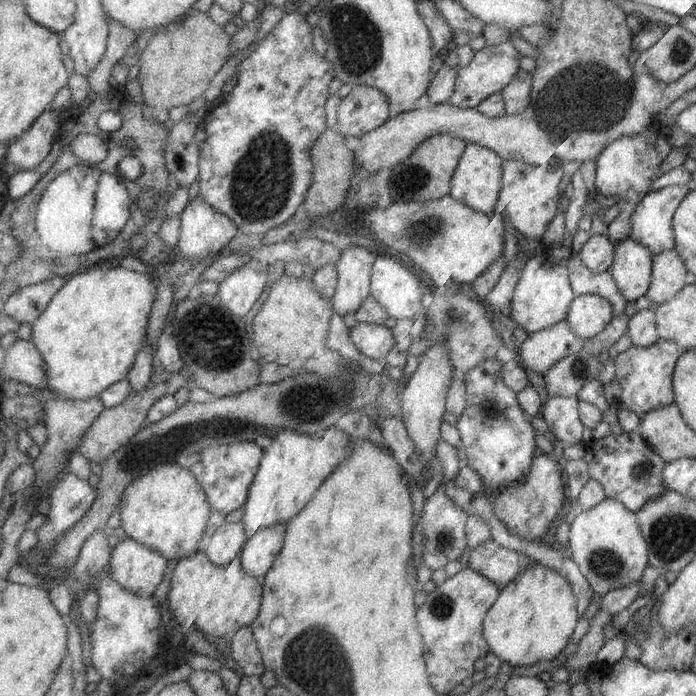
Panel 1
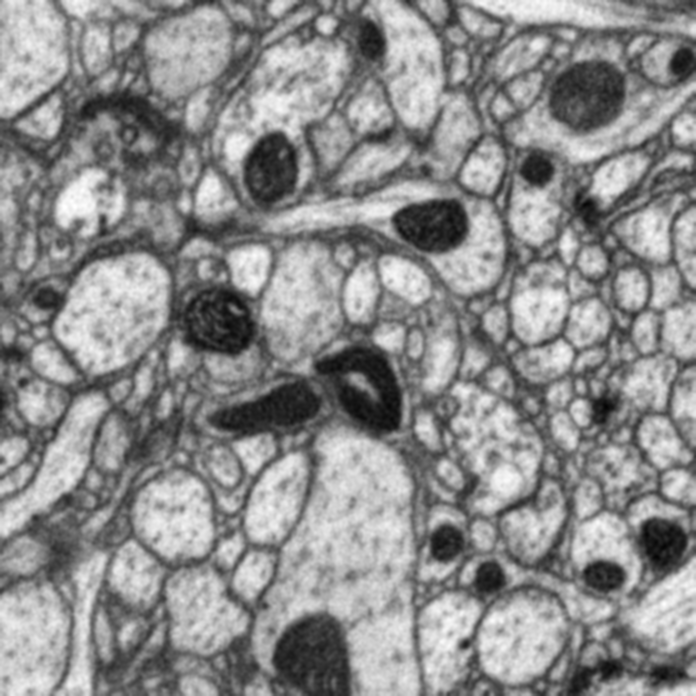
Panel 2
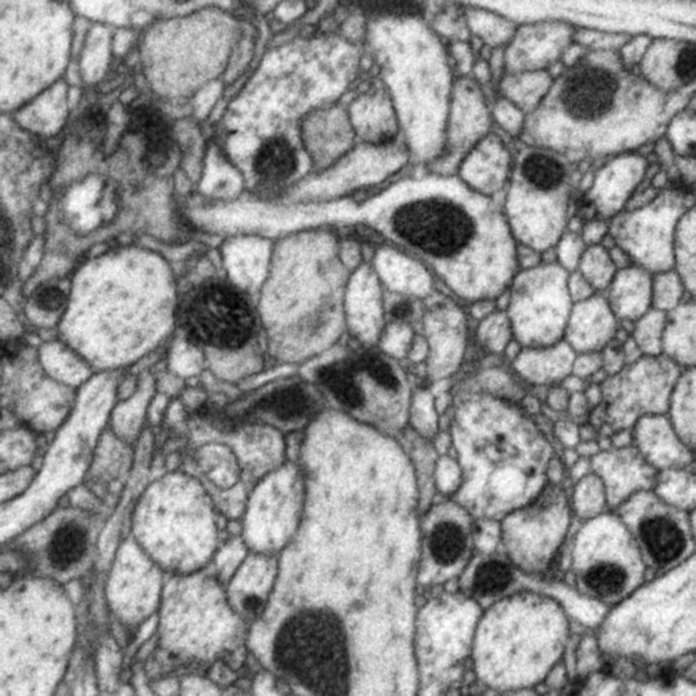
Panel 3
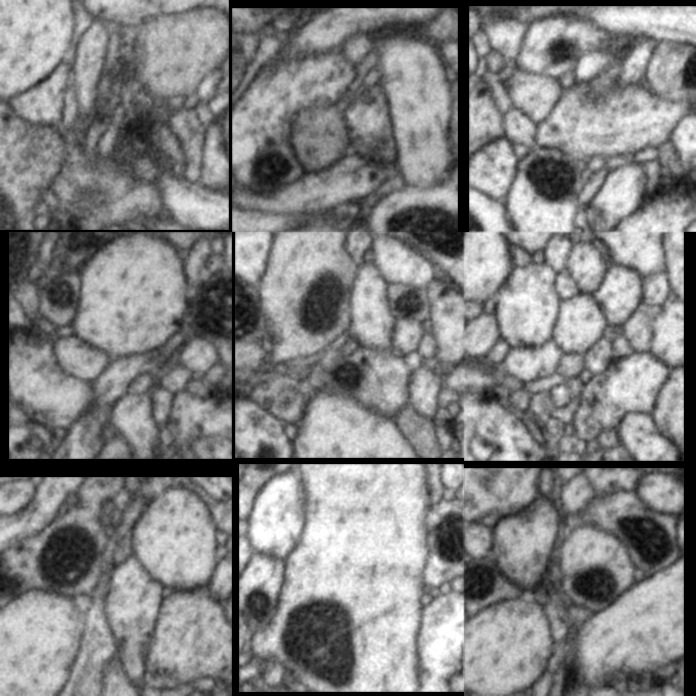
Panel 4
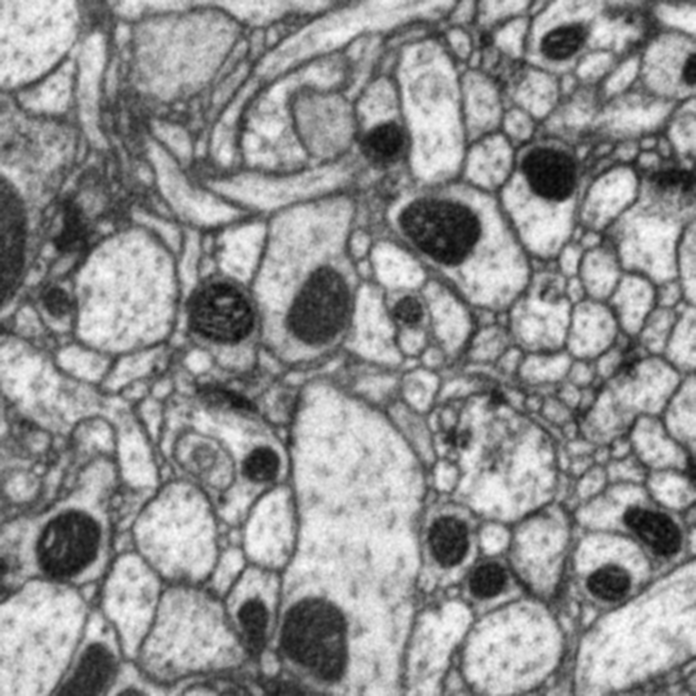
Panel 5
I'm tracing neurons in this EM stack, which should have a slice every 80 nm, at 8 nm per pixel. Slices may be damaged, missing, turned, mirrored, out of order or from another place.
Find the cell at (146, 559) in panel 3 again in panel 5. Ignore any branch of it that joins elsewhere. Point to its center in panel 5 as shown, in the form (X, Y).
(131, 595)

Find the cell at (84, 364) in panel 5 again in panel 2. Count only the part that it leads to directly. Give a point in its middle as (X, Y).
(49, 360)

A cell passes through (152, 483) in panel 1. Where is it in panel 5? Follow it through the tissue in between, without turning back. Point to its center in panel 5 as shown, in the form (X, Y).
(178, 533)

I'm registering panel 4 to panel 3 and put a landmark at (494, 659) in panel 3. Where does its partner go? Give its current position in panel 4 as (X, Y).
(481, 662)

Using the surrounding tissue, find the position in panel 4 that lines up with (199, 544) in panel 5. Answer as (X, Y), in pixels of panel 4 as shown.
(199, 556)

